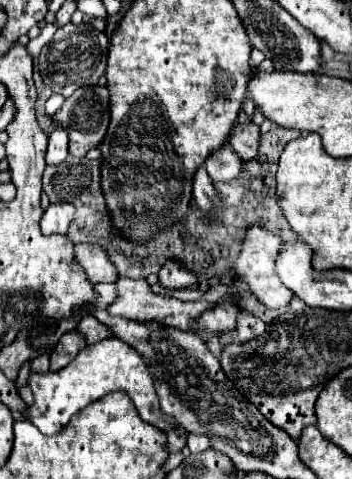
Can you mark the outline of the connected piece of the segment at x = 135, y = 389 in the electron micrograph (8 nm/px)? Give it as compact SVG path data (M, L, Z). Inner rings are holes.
M108 338L98 344L86 346L60 372L30 374L28 386L34 392L34 404L28 406L26 418L32 424L36 424L42 434L60 432L70 422L70 418L74 414L78 414L80 410L84 410L88 404L94 404L96 400L100 400L102 396L106 396L110 392L122 390L130 396L130 400L134 402L140 416L148 424L156 426L158 430L162 430L168 436L166 438L166 452L170 452L170 454L180 452L186 444L186 430L180 428L180 424L176 424L176 420L172 420L172 416L164 416L164 412L160 412L160 400L156 396L154 380L152 380L150 370L146 366L146 360L142 360L142 356L132 346L128 346L126 342L122 342L118 338Z

